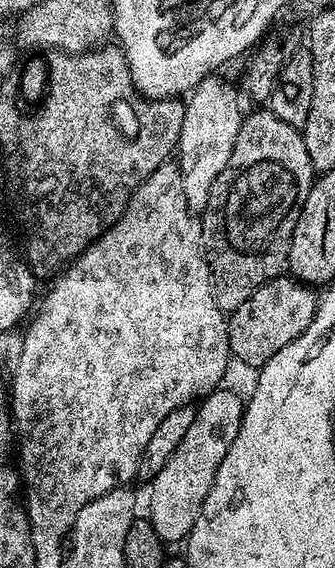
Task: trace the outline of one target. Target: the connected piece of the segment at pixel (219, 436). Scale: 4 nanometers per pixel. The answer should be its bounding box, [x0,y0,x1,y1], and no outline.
[148,389,243,543]

